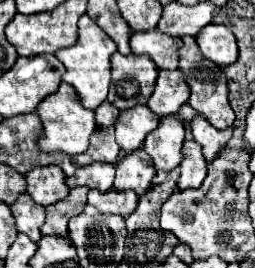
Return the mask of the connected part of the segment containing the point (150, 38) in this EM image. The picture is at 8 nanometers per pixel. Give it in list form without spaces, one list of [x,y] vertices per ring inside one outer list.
[[[160,29],[132,33],[132,53],[150,55],[160,69],[178,69],[178,49],[182,47],[180,37],[170,37]]]

